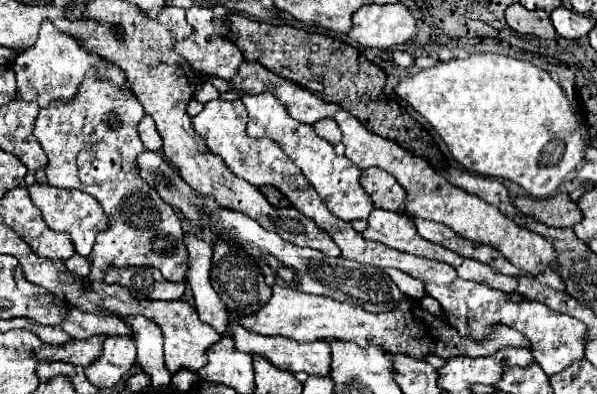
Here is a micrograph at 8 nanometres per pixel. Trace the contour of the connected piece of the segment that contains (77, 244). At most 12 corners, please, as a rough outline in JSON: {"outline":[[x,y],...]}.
{"outline":[[26,186],[54,232],[70,232],[80,256],[110,226],[84,192]]}

